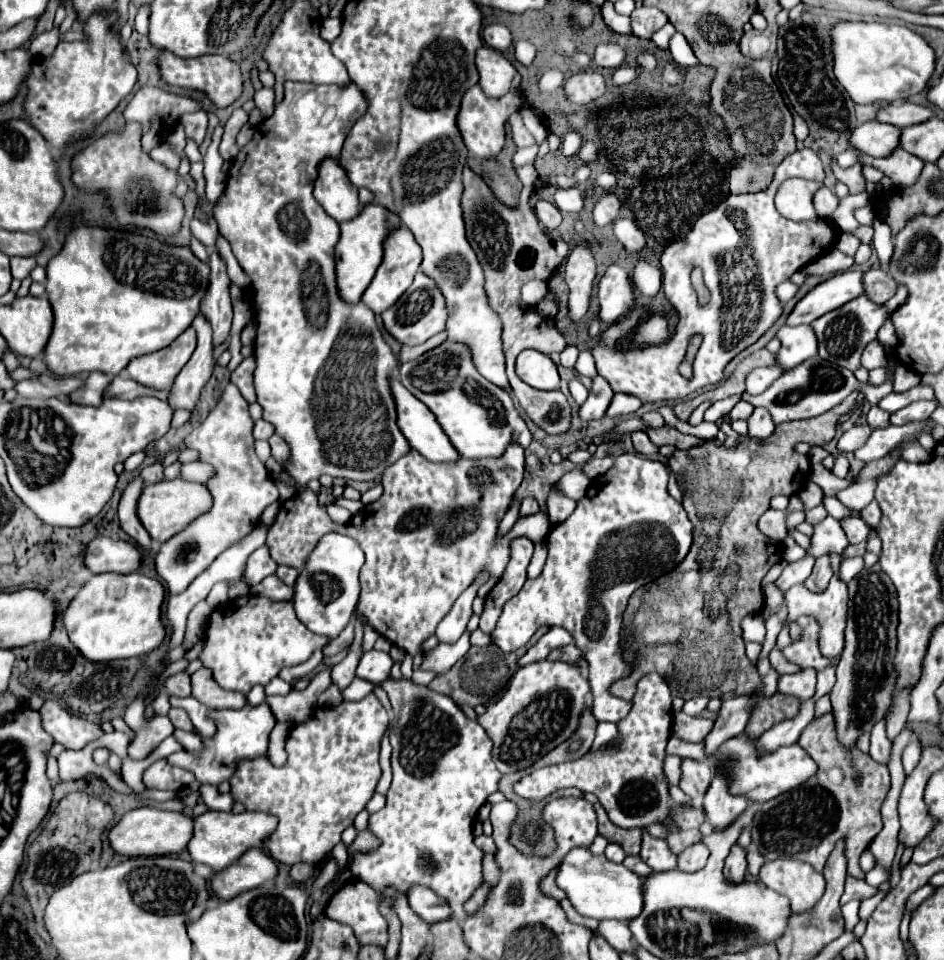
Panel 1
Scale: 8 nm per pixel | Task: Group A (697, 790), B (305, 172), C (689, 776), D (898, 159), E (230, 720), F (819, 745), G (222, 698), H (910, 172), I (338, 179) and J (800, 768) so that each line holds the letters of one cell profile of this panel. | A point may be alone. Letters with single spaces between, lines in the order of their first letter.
A C
B
D H
E
F
G
I
J

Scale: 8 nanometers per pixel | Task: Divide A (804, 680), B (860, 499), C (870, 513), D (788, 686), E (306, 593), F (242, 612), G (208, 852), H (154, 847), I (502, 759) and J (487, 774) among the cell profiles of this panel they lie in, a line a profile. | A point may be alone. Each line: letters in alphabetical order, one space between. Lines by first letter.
A D
B
C
E
F
G
H
I
J

